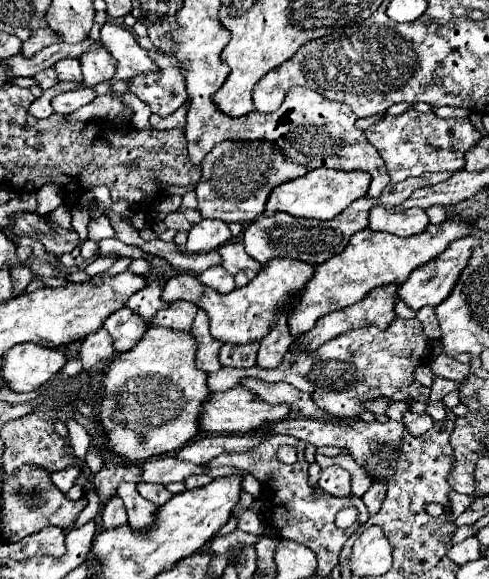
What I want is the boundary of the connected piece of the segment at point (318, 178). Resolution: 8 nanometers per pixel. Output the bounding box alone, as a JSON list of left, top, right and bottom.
[265,167,371,221]

